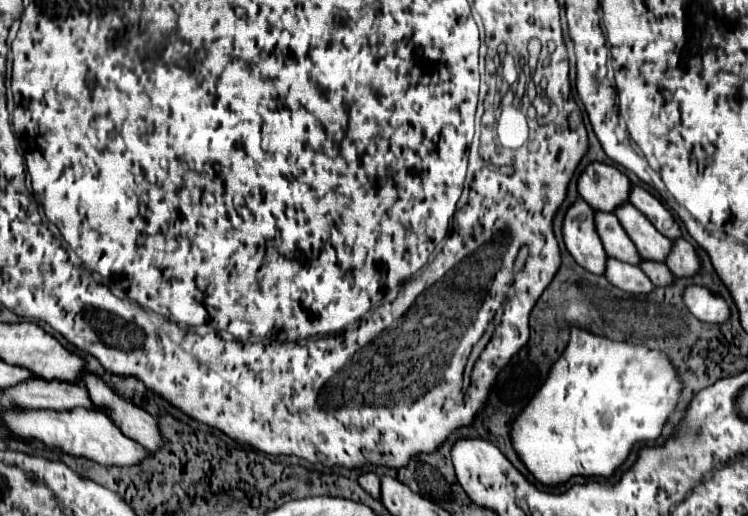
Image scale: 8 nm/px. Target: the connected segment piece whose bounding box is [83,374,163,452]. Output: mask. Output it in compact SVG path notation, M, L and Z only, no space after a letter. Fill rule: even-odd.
M85 374L83 382L89 390L91 402L99 406L99 410L109 418L113 418L113 422L119 424L125 436L143 444L151 452L161 448L161 430L157 426L157 420L149 412L119 396L111 386L107 386L103 378L97 378L95 374Z

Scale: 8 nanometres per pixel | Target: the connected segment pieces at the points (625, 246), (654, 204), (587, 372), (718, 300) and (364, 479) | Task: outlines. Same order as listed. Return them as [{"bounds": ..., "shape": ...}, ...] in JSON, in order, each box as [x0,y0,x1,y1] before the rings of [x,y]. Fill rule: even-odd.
[{"bounds":[595,212,641,264],"shape":[[[597,212],[595,214],[595,224],[597,224],[597,232],[599,238],[607,250],[607,254],[611,258],[617,258],[621,262],[627,264],[641,264],[641,256],[635,248],[635,244],[631,242],[631,238],[627,236],[627,232],[623,230],[621,222],[617,220],[615,214],[605,214],[605,212]]]},{"bounds":[629,186,681,240],"shape":[[[633,186],[629,202],[631,202],[639,212],[643,212],[643,214],[647,216],[647,220],[649,220],[663,236],[667,236],[667,238],[671,238],[671,240],[681,238],[681,228],[679,228],[679,224],[675,222],[675,218],[671,216],[671,212],[669,212],[653,194],[649,194],[645,188]]]},{"bounds":[511,328,681,484],"shape":[[[573,328],[565,354],[553,364],[543,388],[517,416],[511,440],[523,464],[543,484],[559,484],[575,474],[611,476],[627,460],[633,444],[653,442],[661,436],[661,428],[675,410],[681,388],[675,368],[663,352],[627,342],[613,342],[603,336],[589,334],[587,330]],[[633,384],[639,388],[637,398],[641,398],[641,402],[633,398],[633,390],[629,390]]]},{"bounds":[683,286,729,324],"shape":[[[689,286],[683,296],[689,312],[709,324],[723,324],[729,320],[729,306],[719,294],[711,294],[703,286]]]},{"bounds":[359,474,381,498],"shape":[[[365,474],[365,476],[361,476],[359,478],[359,484],[361,484],[361,488],[363,490],[367,490],[373,498],[381,498],[381,480],[379,480],[379,476],[375,476],[375,474]]]}]

